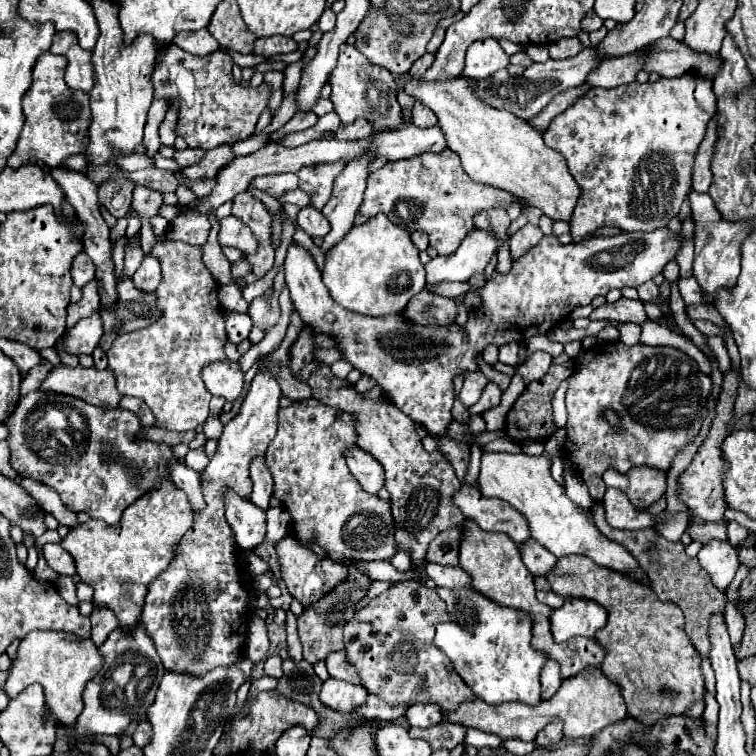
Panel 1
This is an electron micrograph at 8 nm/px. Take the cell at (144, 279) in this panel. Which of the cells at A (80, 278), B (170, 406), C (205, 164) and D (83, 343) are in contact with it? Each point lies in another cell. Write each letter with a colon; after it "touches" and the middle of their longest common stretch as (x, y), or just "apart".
A: apart
B: touches (160, 268)
C: apart
D: apart

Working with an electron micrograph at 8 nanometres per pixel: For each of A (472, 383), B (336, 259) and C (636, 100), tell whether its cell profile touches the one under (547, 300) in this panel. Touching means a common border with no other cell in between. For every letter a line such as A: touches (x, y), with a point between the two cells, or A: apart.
A: touches (471, 372)
B: touches (363, 314)
C: touches (644, 232)

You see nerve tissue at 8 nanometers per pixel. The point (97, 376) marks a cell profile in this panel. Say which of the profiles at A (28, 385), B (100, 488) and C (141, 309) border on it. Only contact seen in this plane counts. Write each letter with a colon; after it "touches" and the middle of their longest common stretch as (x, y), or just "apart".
A: touches (46, 377)
B: touches (79, 399)
C: apart

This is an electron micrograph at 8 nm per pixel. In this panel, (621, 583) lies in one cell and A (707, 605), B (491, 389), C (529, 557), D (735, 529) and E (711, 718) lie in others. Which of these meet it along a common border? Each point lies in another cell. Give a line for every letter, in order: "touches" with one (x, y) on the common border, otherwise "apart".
A: touches (684, 619)
B: apart
C: touches (553, 568)
D: apart
E: touches (705, 705)

